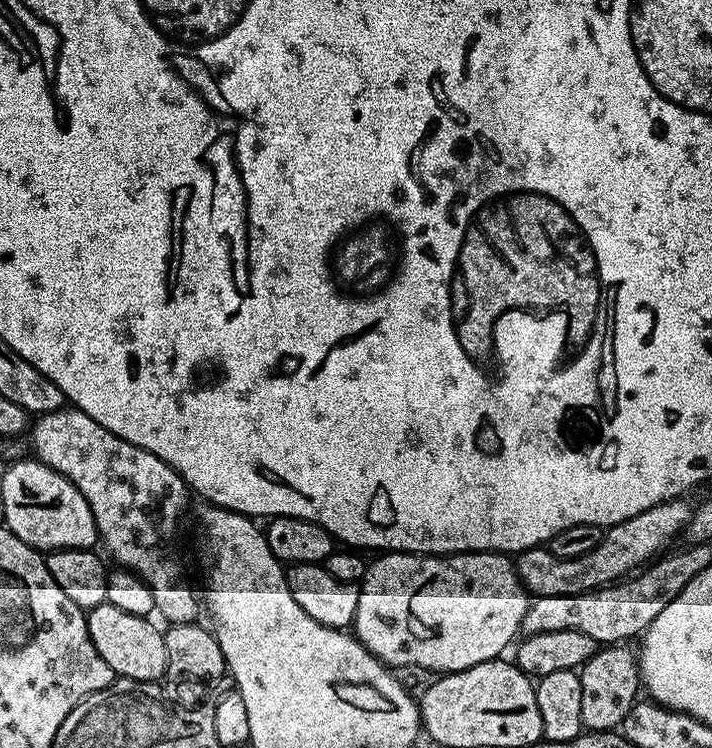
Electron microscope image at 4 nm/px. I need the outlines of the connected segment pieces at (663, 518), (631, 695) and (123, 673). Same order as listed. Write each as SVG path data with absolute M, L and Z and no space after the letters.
M684 498L667 500L658 506L650 506L650 510L642 514L634 514L634 518L626 522L618 522L607 529L602 542L598 542L590 554L582 554L582 558L563 560L554 558L546 546L527 548L515 557L516 572L526 591L533 597L554 598L558 594L586 594L597 588L607 588L609 584L623 581L629 574L643 569L673 547L672 539L687 529L694 511L693 505L688 505L686 501Z
M624 642L601 647L579 669L582 682L582 722L589 732L619 729L638 702L642 692L640 661L637 653L628 648L631 647Z
M105 602L91 609L87 613L87 618L94 650L102 654L106 666L110 666L110 670L117 677L145 682L165 679L168 670L168 655L164 632L156 629L149 617L126 614L126 610L118 610L118 606Z

